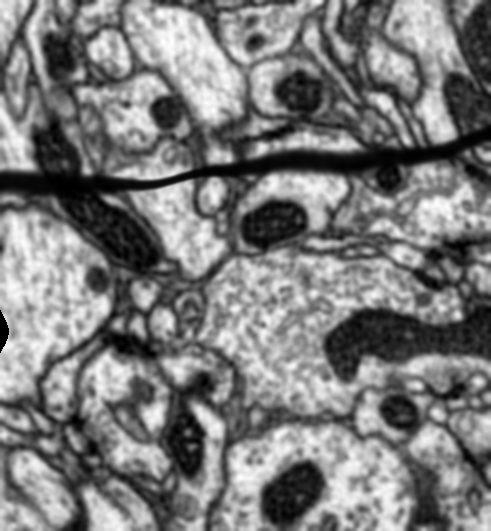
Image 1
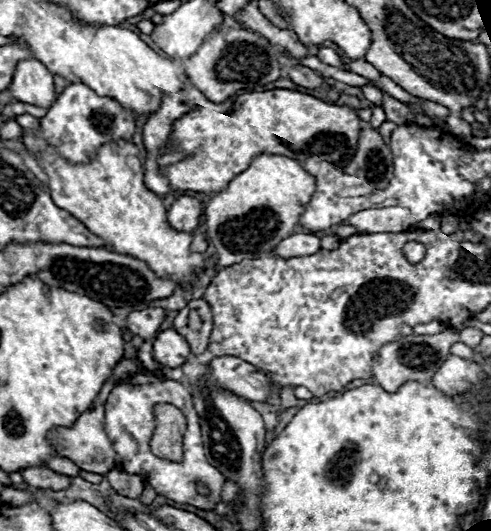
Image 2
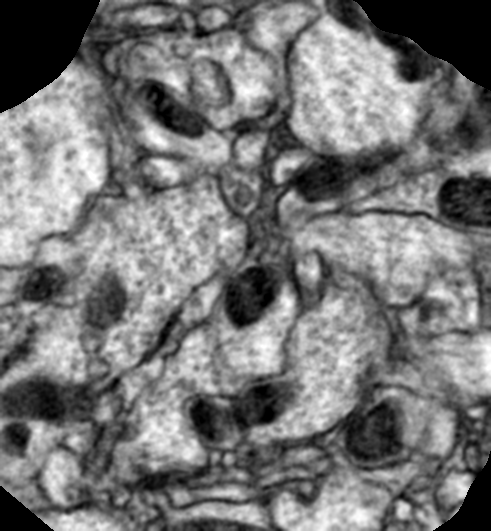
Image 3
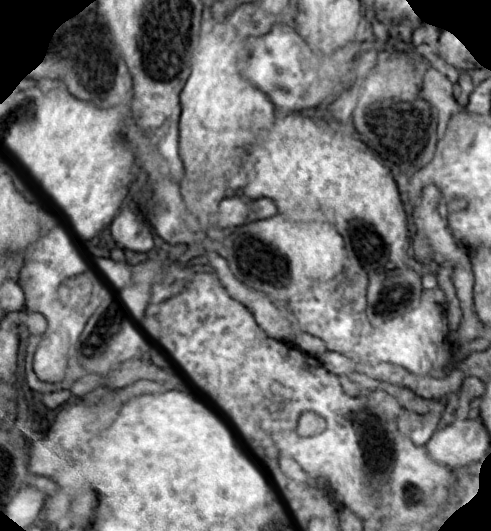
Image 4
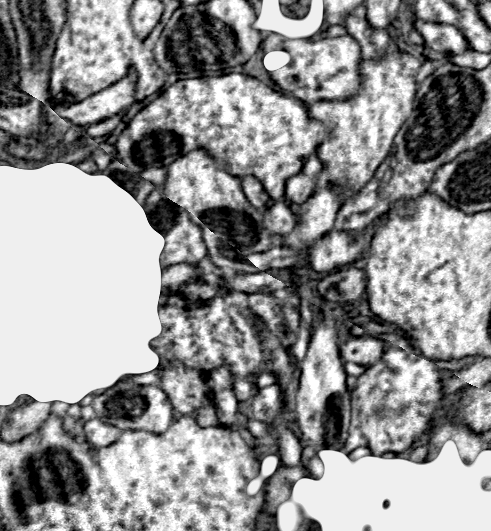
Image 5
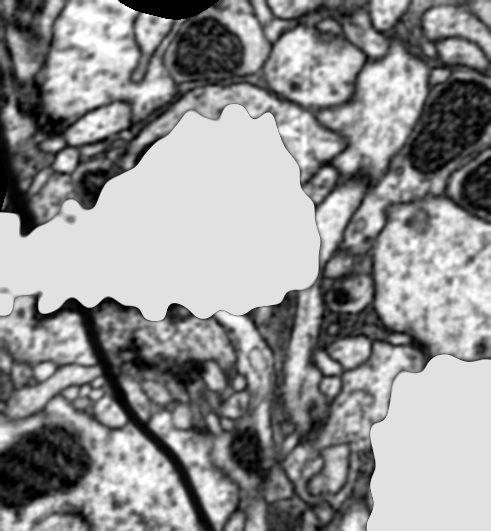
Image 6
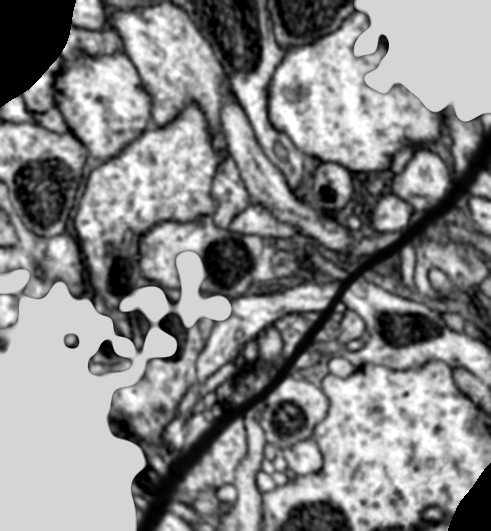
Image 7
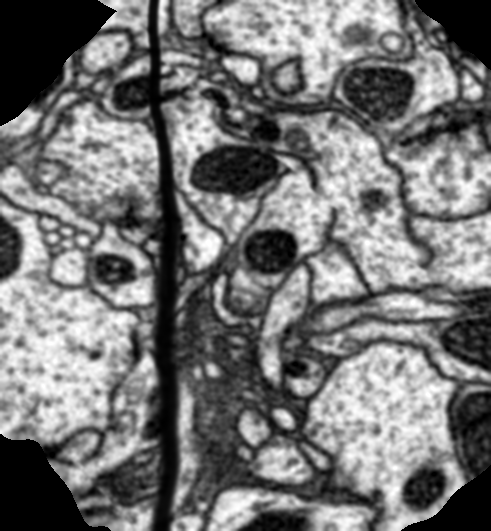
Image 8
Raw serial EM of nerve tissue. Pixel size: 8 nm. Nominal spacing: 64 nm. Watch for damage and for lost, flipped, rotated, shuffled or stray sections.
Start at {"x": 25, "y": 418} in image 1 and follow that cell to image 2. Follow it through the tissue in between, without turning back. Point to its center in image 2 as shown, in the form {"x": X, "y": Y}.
{"x": 46, "y": 478}

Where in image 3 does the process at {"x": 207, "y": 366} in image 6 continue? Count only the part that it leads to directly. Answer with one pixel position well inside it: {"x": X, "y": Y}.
{"x": 133, "y": 188}

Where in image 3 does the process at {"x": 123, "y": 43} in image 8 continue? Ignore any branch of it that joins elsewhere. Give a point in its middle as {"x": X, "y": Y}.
{"x": 60, "y": 474}

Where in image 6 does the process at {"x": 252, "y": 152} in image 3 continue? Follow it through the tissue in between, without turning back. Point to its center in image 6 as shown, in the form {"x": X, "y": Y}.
{"x": 353, "y": 352}

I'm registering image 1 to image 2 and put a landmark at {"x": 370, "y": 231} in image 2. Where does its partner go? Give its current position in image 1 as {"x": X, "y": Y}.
{"x": 380, "y": 257}

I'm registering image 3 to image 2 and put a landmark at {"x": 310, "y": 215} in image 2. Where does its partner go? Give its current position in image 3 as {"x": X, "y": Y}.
{"x": 203, "y": 344}

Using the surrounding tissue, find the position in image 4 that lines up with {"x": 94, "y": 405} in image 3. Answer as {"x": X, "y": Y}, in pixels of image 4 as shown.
{"x": 381, "y": 418}

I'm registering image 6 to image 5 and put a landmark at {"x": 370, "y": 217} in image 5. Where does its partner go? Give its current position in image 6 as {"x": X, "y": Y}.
{"x": 377, "y": 227}

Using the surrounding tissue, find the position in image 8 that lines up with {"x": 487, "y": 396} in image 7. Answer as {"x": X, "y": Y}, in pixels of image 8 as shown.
{"x": 61, "y": 458}

